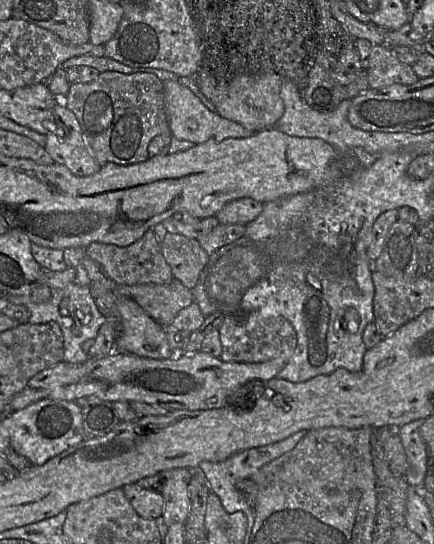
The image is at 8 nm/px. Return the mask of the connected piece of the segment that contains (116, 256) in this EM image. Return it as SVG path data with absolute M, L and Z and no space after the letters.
M151 228L128 246L93 242L85 248L85 254L99 263L106 275L117 284L168 284L174 279L171 267L163 256L161 242Z

